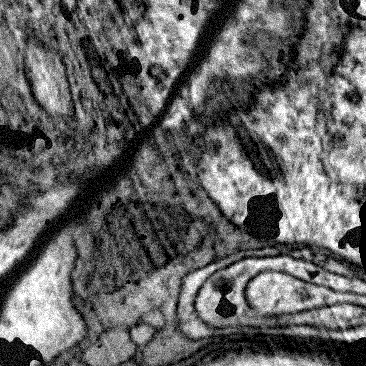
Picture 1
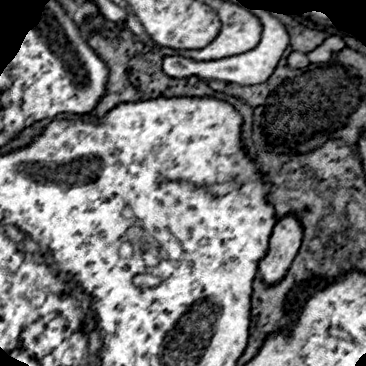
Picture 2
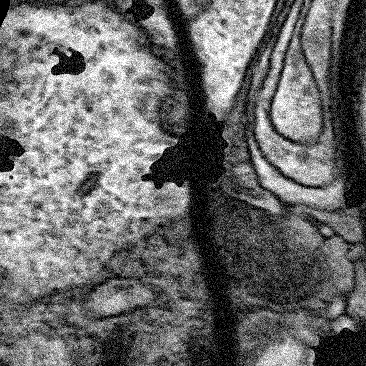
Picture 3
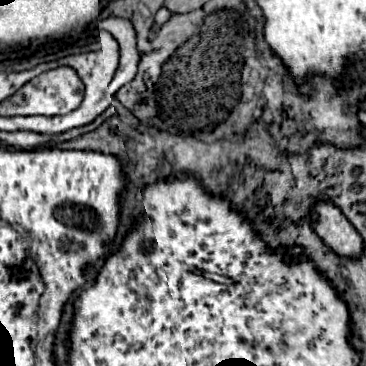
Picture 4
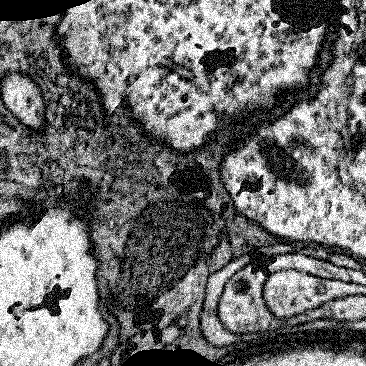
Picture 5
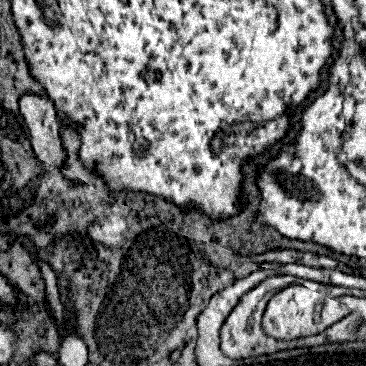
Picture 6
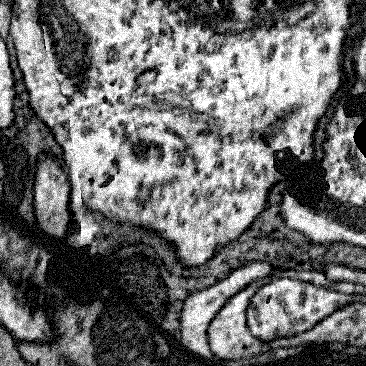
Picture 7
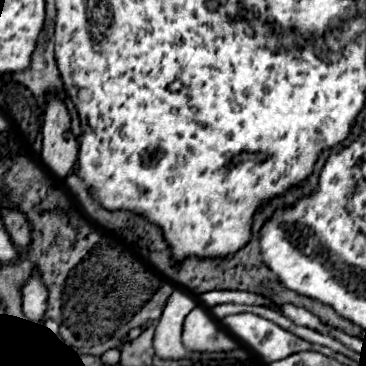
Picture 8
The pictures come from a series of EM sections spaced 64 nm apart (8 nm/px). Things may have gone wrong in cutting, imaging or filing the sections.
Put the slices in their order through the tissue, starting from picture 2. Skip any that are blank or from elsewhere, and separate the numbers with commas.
2, 7, 8, 6, 3, 4, 5, 1

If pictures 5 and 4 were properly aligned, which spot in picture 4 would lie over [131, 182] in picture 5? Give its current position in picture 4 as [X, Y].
[235, 153]

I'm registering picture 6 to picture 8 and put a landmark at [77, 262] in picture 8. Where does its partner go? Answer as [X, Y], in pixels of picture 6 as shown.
[100, 304]

